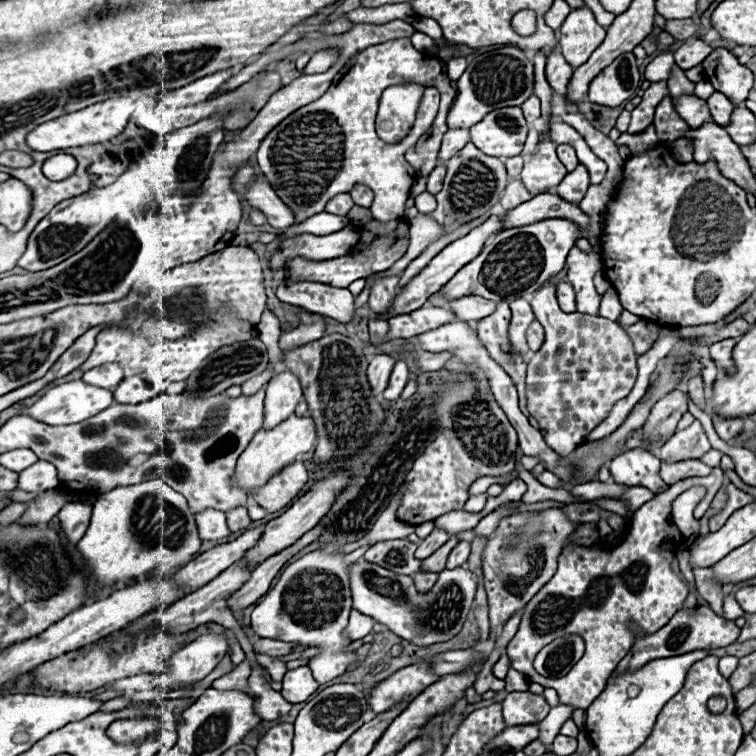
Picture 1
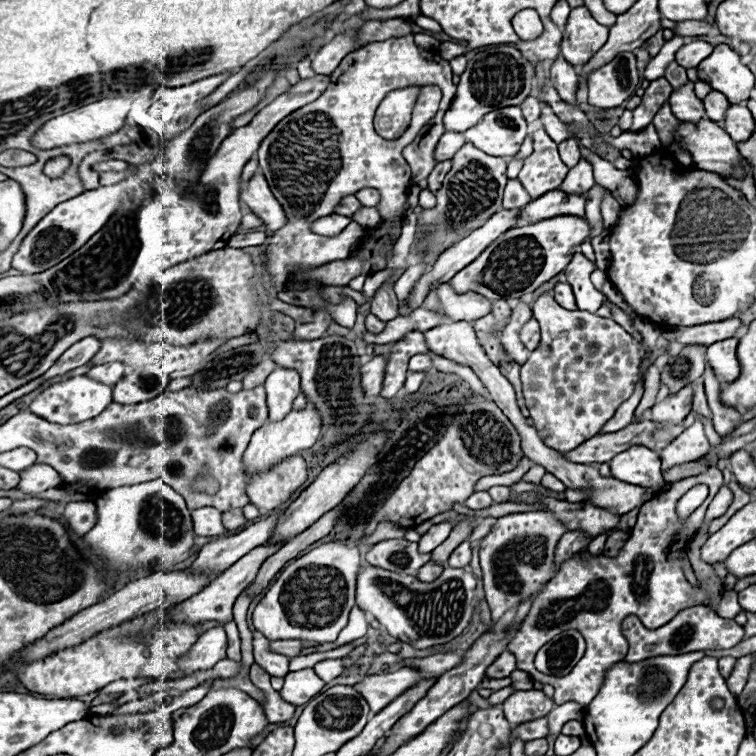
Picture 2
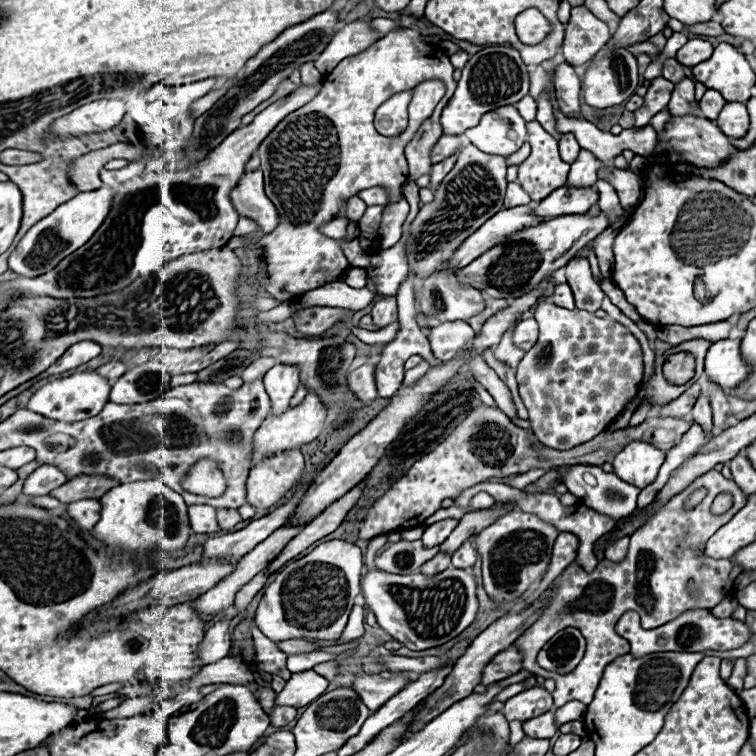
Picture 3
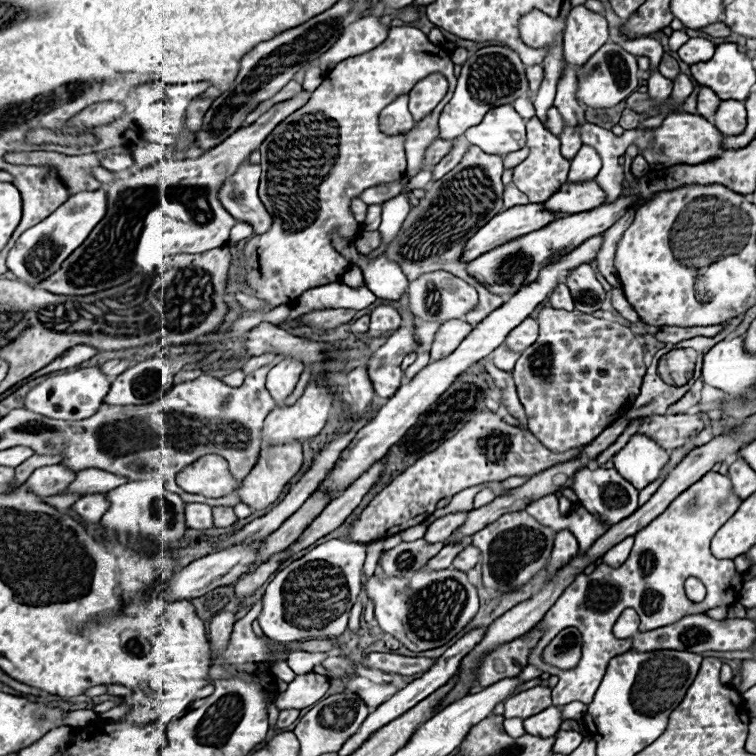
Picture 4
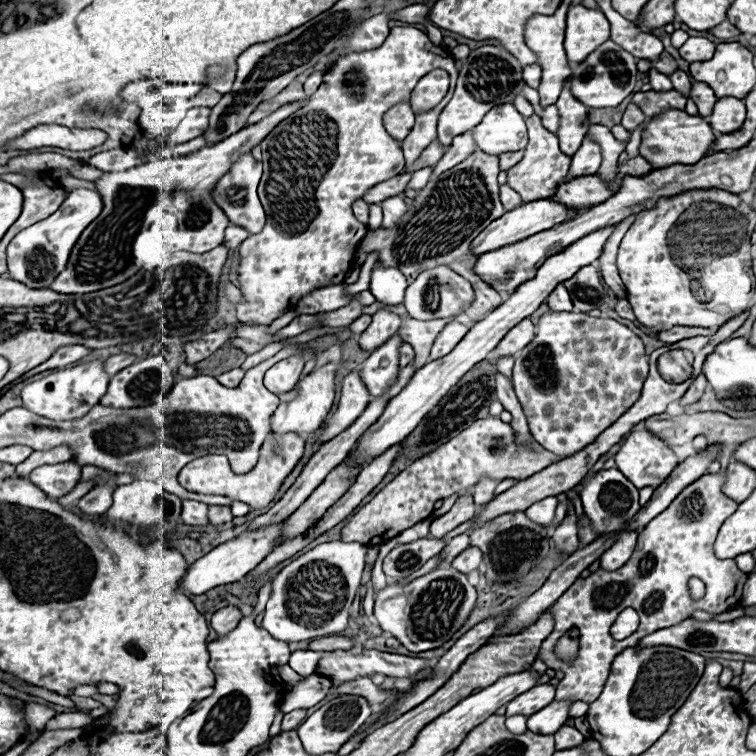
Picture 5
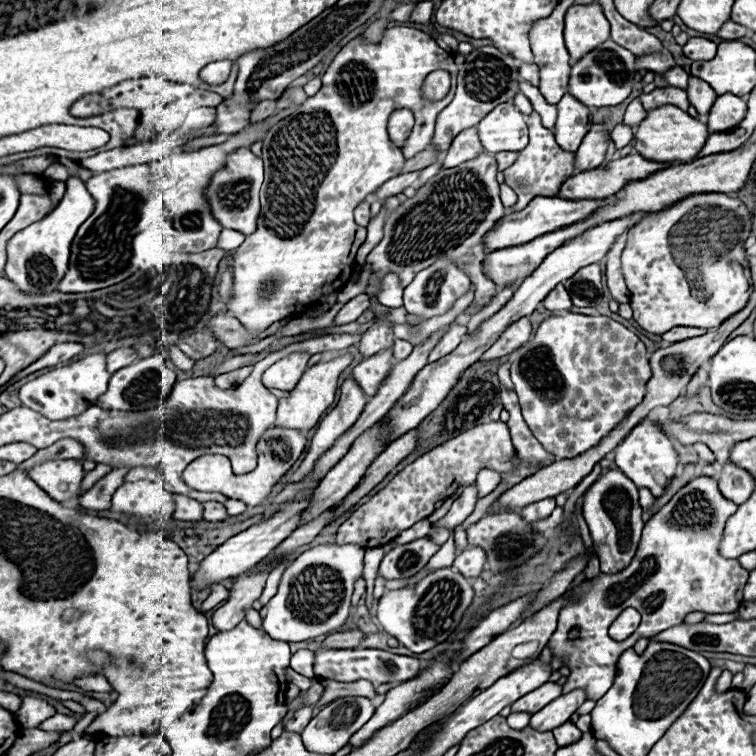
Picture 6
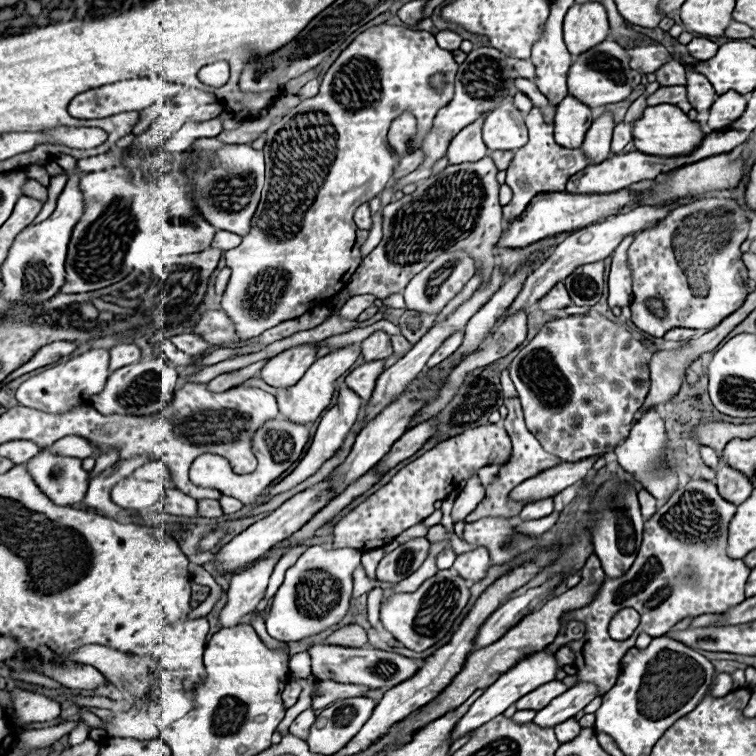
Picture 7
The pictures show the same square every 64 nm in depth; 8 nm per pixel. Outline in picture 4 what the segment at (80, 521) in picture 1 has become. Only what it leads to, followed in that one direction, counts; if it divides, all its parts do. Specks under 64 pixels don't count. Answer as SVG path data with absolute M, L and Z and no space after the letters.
M86 494L72 508L80 514L80 518L86 524L96 524L96 522L100 522L104 510L110 508L110 502L108 502L106 494Z

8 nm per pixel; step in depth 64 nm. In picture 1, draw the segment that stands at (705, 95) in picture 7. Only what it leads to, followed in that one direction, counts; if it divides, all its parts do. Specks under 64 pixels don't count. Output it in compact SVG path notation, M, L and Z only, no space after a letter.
M714 92L706 100L706 104L710 108L710 114L712 114L712 120L714 122L718 122L720 126L726 126L726 122L730 122L730 110L734 110L734 104L724 94Z

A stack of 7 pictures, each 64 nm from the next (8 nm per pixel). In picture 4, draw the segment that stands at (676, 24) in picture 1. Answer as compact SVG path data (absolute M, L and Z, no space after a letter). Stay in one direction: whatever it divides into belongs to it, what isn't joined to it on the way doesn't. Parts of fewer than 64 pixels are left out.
M716 22L716 24L710 24L710 26L702 28L702 32L710 34L710 36L714 36L714 38L726 38L726 36L730 36L730 34L732 34L732 30L730 30L730 28L728 28L724 22Z

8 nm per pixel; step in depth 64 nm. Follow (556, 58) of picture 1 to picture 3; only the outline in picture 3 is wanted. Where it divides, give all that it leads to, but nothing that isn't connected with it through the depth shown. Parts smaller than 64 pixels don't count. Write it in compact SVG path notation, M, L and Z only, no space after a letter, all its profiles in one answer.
M566 62L556 66L554 88L556 88L556 102L560 110L568 118L578 118L580 116L580 78L576 76L574 66Z

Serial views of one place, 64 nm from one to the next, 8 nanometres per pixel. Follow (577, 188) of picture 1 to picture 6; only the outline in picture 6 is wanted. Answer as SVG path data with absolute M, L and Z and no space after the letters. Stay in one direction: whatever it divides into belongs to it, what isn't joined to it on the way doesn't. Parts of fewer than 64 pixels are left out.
M592 124L590 132L584 136L584 142L576 152L578 172L598 168L604 162L608 150L608 134L610 130L606 124Z

